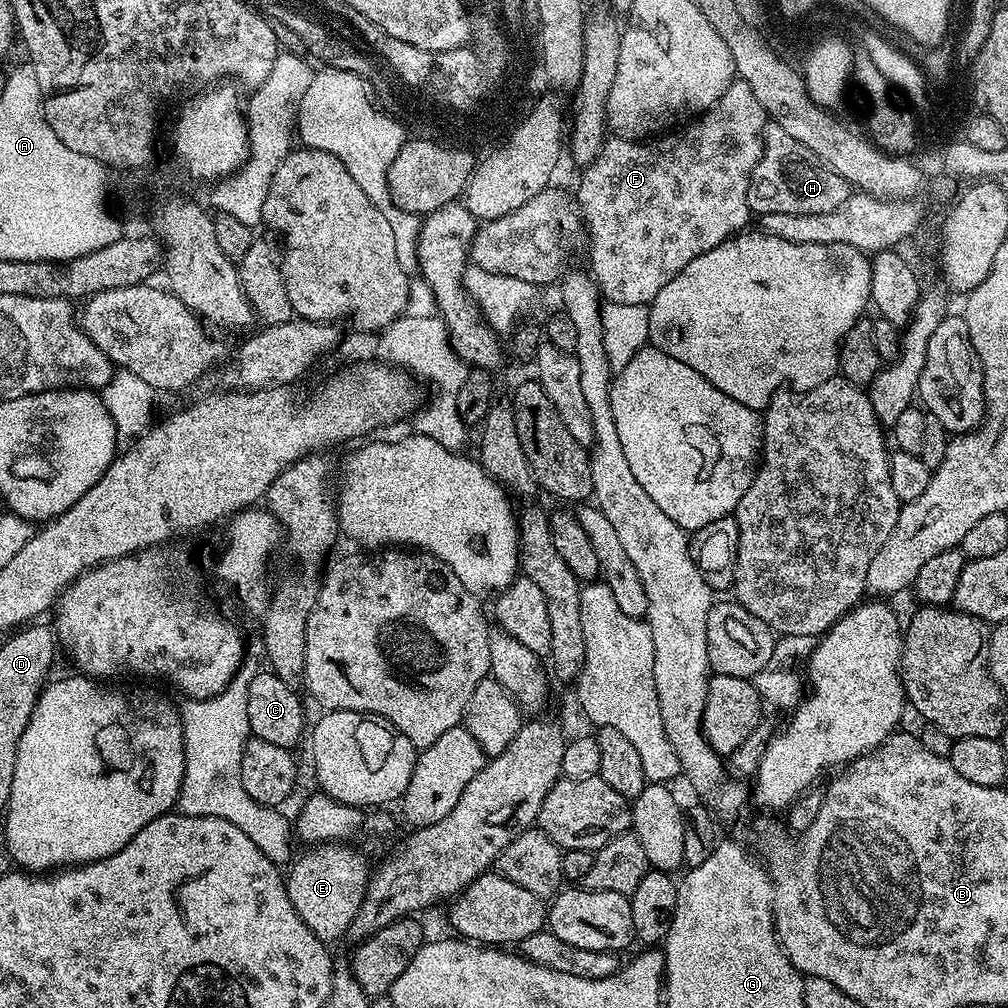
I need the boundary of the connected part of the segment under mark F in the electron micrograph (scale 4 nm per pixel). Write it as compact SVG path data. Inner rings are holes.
M736 78L718 98L718 102L714 102L712 108L709 108L707 112L699 113L691 122L680 126L685 126L685 128L677 127L675 130L669 131L659 138L649 139L647 142L619 138L605 139L594 162L587 164L581 171L584 173L581 174L580 185L576 188L576 200L580 203L580 216L584 219L585 230L588 231L588 260L592 263L590 272L605 301L651 304L654 298L658 298L658 290L662 290L662 286L666 286L666 282L670 282L670 278L674 278L674 274L678 274L686 266L690 266L690 262L694 262L694 258L698 258L698 254L706 254L706 250L714 250L714 246L718 246L724 240L731 240L733 236L749 227L748 187L750 178L754 174L754 166L758 166L758 158L762 158L764 126L767 123L769 123L769 118L762 110L762 102L758 102L758 98L754 98L754 90L750 86L746 86L744 80Z

